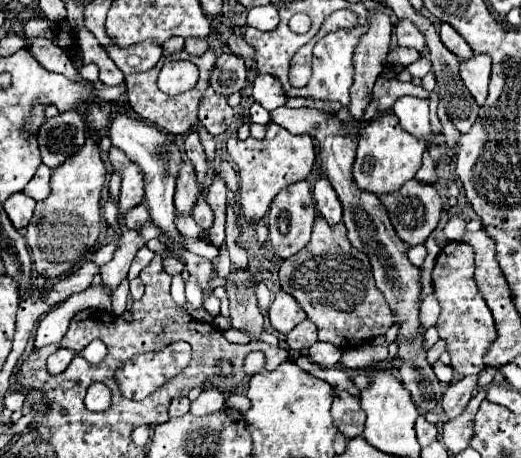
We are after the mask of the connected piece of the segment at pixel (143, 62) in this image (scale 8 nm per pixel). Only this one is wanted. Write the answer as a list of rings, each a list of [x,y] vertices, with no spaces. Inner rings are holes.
[[[143,41],[139,45],[127,47],[127,49],[121,49],[121,47],[109,43],[109,45],[105,45],[105,49],[107,49],[107,55],[115,61],[115,65],[123,71],[125,77],[153,69],[163,55],[163,53],[159,53],[161,45],[157,45],[153,41]]]

